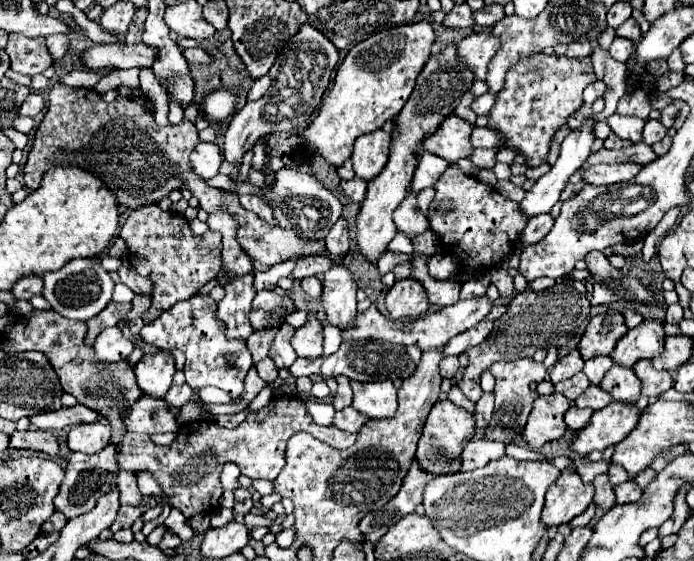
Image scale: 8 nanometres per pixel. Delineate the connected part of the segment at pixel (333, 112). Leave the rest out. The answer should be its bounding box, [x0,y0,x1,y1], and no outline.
[304,20,434,166]

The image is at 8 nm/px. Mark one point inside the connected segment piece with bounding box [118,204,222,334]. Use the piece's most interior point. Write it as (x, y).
(162, 247)

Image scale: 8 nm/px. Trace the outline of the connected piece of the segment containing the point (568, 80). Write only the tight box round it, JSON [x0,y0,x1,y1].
[488,52,596,166]

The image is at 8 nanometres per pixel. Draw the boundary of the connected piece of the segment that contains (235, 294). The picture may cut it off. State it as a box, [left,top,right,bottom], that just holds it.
[218,274,256,338]

